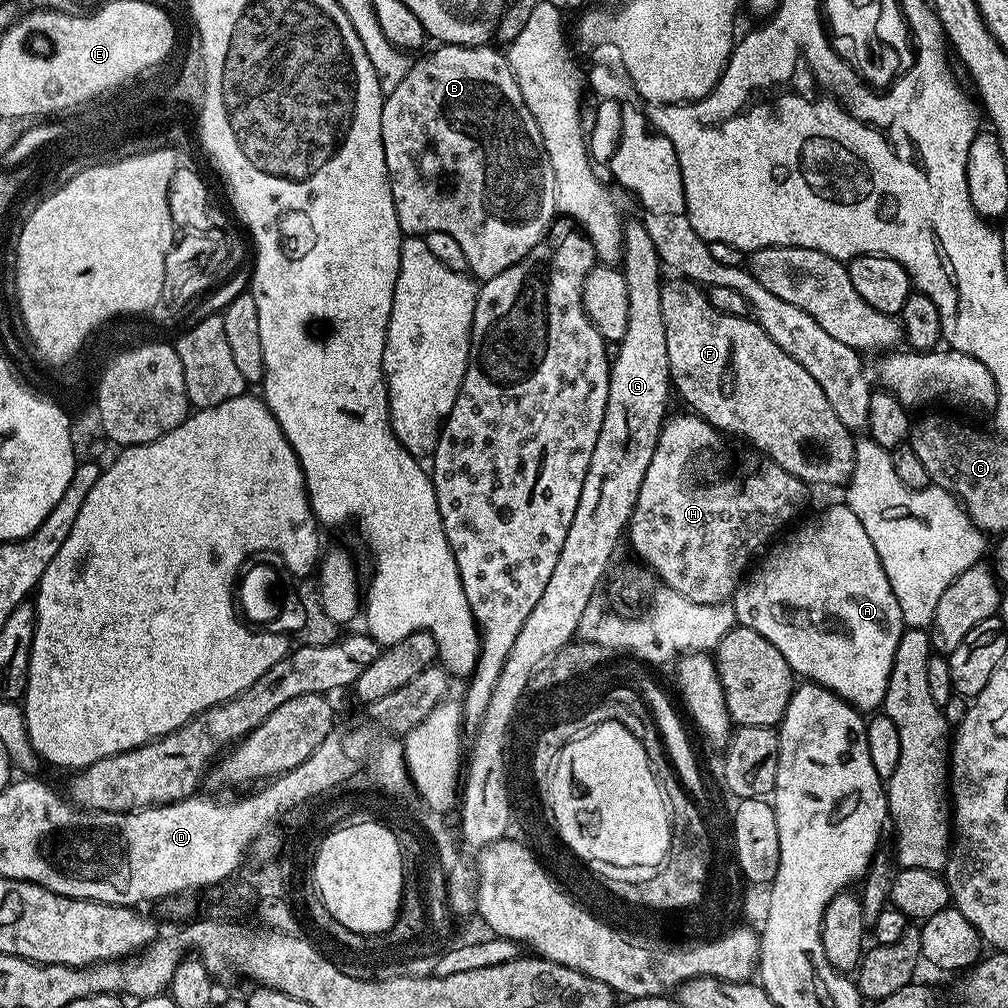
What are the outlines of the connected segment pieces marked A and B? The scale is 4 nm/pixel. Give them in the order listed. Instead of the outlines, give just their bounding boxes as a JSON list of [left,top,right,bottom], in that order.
[[730,502,906,714],[382,44,558,281]]

